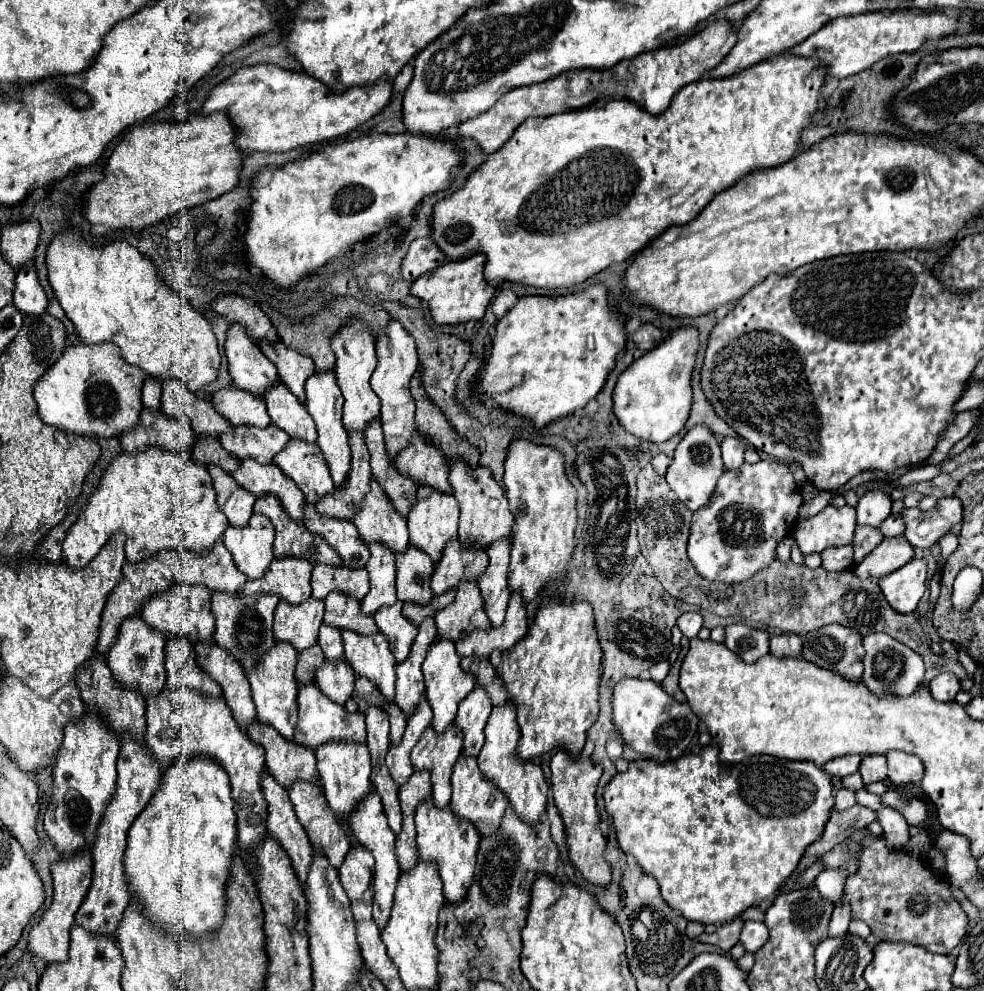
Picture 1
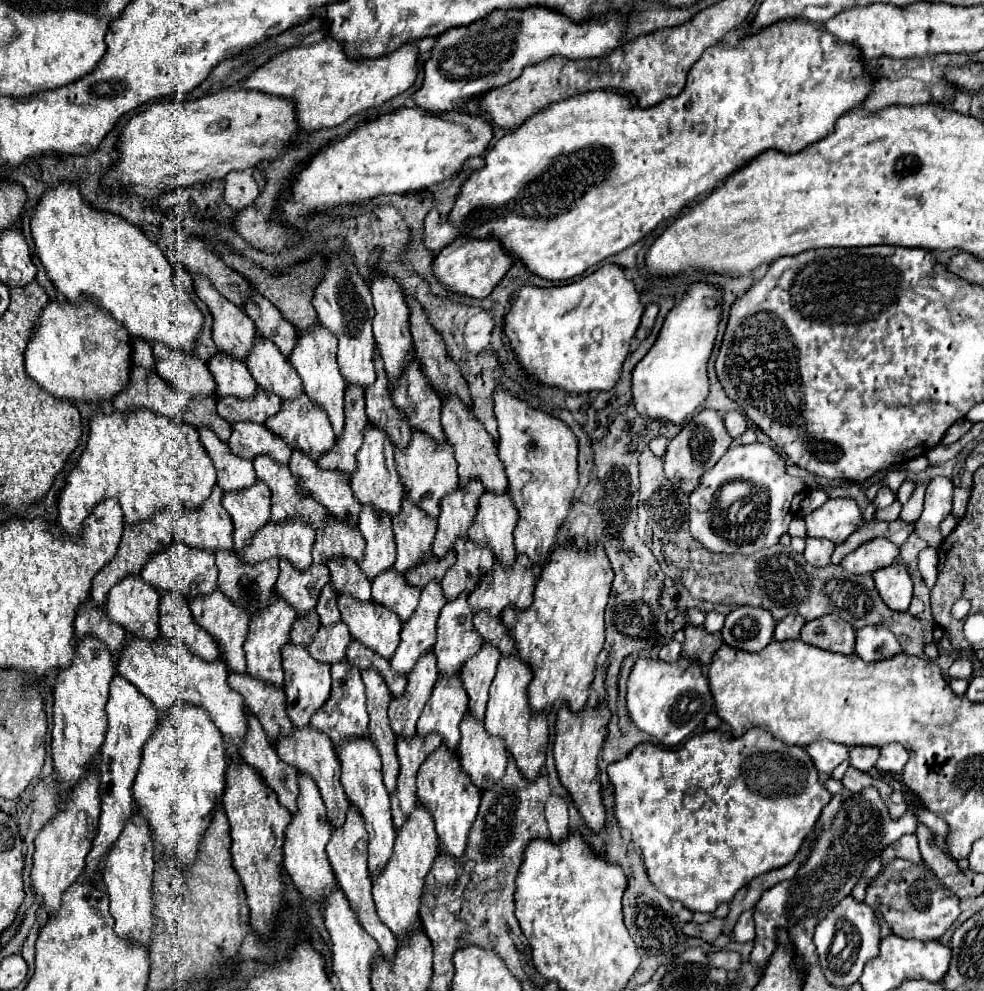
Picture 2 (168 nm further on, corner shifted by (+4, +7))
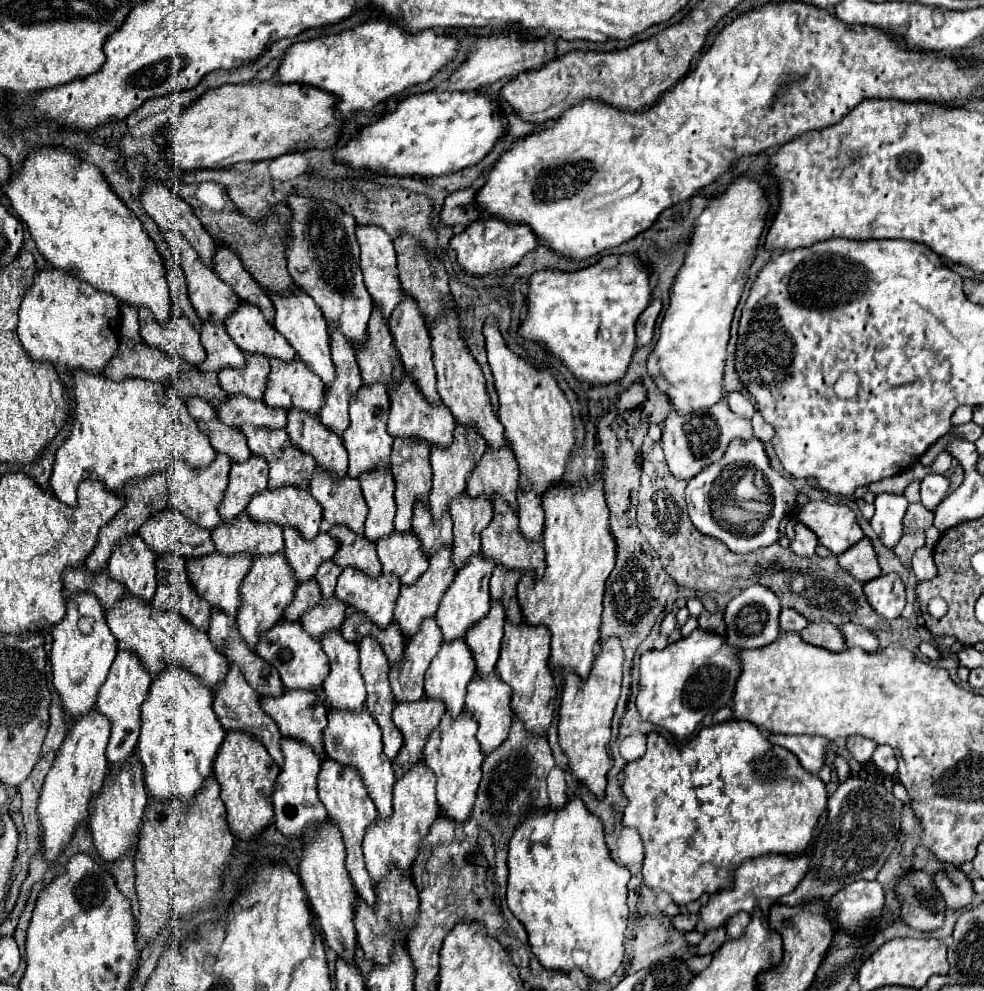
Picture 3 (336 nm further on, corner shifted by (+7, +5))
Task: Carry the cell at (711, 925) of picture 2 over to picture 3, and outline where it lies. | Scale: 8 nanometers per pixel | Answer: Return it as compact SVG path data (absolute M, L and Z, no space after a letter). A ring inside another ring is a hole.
M684 912L684 914L678 914L676 918L672 918L672 924L674 924L676 930L680 930L680 932L686 934L686 932L696 930L698 920L700 920L698 914L688 914L688 912Z

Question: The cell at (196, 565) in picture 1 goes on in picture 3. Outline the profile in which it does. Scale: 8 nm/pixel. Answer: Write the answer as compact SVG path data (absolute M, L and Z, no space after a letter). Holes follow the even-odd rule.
M216 454L212 466L208 466L208 470L188 470L188 466L180 466L180 462L176 462L176 466L172 466L172 470L168 470L168 478L170 478L170 494L172 494L172 508L178 510L180 514L184 514L192 524L204 528L204 530L216 530L220 526L220 516L218 516L218 508L224 500L224 492L228 486L228 470L230 470L230 462L228 458L224 458L222 454Z

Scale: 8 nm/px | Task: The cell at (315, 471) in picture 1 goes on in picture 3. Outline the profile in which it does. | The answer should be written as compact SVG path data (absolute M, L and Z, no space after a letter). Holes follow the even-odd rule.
M294 358L292 366L272 366L264 402L270 408L282 408L286 412L300 410L318 416L324 406L324 384L304 362Z

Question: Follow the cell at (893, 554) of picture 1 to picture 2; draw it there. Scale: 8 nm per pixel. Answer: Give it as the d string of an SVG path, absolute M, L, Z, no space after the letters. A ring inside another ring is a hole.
M873 538L861 544L859 548L855 548L855 552L847 554L841 560L841 566L853 574L865 574L865 572L873 574L875 570L895 562L897 554L899 554L899 548L891 544L887 538Z

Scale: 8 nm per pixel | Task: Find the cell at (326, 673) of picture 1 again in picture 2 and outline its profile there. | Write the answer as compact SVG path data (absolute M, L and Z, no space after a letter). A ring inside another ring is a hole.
M333 624L331 628L319 626L319 632L315 632L315 640L309 644L309 652L315 660L337 664L345 660L345 650L349 642L351 634L347 632L345 624Z

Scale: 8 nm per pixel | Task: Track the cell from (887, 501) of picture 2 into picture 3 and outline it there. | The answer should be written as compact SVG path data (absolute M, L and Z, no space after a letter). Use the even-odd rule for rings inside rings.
M878 494L874 500L876 512L870 520L870 526L874 532L886 540L882 540L886 546L894 546L898 538L902 538L902 518L908 508L908 500L904 496L896 494Z

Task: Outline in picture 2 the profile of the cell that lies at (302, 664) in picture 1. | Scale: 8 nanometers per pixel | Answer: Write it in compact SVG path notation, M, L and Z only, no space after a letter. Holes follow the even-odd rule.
M315 608L307 614L307 616L299 616L291 628L291 642L293 644L301 644L301 646L309 646L313 640L313 634L319 628L319 614L315 612Z

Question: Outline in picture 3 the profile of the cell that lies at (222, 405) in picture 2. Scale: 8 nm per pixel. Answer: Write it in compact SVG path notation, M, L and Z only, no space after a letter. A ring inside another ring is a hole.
M248 358L248 366L244 370L222 370L218 380L228 396L242 394L250 400L262 400L268 386L268 374L268 358Z

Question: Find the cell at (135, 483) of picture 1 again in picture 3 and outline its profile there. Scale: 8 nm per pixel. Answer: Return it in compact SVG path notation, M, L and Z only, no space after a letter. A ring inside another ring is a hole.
M74 372L74 392L76 392L76 412L72 422L72 434L56 452L56 462L50 478L54 496L72 508L78 504L76 492L80 482L84 480L98 480L108 490L124 494L124 488L132 480L142 480L156 472L164 472L178 458L182 458L188 466L196 470L210 466L216 458L216 452L212 452L212 446L208 442L208 436L198 430L196 422L192 422L192 416L186 412L184 402L180 402L178 396L174 396L160 384L150 384L132 378L124 382L112 382L104 374Z

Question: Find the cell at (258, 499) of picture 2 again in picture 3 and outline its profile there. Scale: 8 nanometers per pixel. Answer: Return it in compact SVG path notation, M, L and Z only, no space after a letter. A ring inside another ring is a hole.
M250 456L248 462L230 468L230 484L220 506L224 524L232 524L250 504L250 500L268 486L268 464L262 458Z

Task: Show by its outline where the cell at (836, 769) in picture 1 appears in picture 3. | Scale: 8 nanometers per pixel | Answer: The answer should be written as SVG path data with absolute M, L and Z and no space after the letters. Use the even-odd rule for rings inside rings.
M768 734L768 738L774 744L780 744L784 748L788 748L792 754L796 754L796 758L800 760L800 764L812 772L818 774L818 770L826 764L826 752L830 742L820 738L820 736L784 736L784 734Z

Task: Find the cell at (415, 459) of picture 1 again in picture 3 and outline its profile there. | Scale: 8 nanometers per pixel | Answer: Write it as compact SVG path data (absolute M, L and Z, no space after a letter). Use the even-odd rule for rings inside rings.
M404 294L404 302L398 306L396 316L392 316L388 320L388 324L390 324L392 338L394 338L394 348L398 352L398 358L402 362L402 366L404 366L406 376L416 384L420 394L432 406L438 406L440 404L440 396L436 392L436 372L434 372L434 364L432 364L430 334L428 334L428 330L424 330L424 320L420 318L420 310L416 310L416 302L412 302L412 298L408 298L408 294Z

